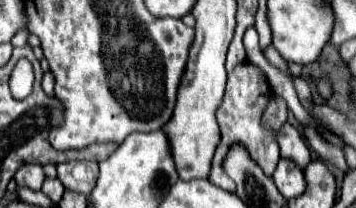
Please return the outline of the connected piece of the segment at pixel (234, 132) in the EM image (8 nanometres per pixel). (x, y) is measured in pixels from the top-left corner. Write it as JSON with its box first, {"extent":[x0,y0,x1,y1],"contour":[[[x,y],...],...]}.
{"extent":[208,62,280,190],"contour":[[[240,62],[234,72],[228,76],[228,84],[226,84],[226,94],[224,94],[224,100],[222,104],[218,106],[218,112],[216,112],[216,118],[218,118],[218,124],[220,124],[220,144],[216,148],[216,156],[212,160],[212,172],[208,176],[208,180],[216,186],[220,186],[222,190],[234,190],[234,182],[222,172],[222,158],[226,156],[226,150],[232,142],[244,142],[248,146],[248,152],[254,156],[254,160],[260,164],[260,168],[270,176],[280,160],[280,154],[278,154],[278,144],[274,138],[268,136],[268,132],[260,126],[260,118],[264,114],[264,108],[268,104],[272,96],[272,90],[268,84],[264,84],[264,80],[260,80],[258,76],[258,68],[254,68],[252,64],[248,62]]]}

